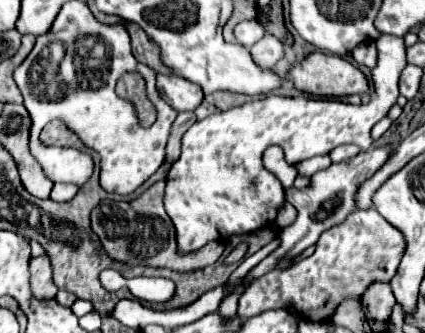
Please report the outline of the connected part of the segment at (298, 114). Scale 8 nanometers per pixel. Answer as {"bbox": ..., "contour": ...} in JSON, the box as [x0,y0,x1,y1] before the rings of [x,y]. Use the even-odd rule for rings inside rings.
{"bbox":[165,34,407,252],"contour":[[[383,34],[375,43],[379,62],[371,74],[377,96],[373,96],[367,106],[359,106],[359,118],[353,118],[353,104],[339,100],[267,96],[197,120],[185,132],[183,152],[165,180],[165,210],[175,224],[181,252],[199,250],[211,240],[225,242],[231,234],[255,232],[275,222],[285,196],[277,176],[263,166],[267,146],[283,148],[287,164],[329,154],[341,144],[357,144],[361,150],[373,146],[371,128],[387,116],[389,108],[397,102],[399,76],[407,66],[401,36]]]}

